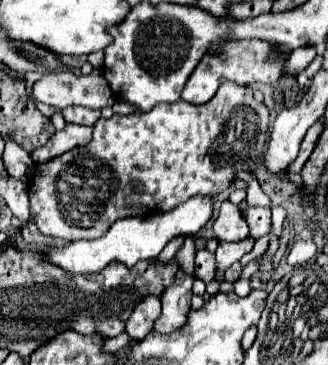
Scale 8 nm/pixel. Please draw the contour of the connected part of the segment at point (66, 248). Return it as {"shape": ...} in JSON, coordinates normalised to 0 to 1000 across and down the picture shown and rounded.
{"shape":[[[582,540],[582,551],[552,556],[527,578],[509,578],[497,589],[473,589],[460,600],[430,595],[381,595],[338,616],[338,627],[284,660],[223,660],[210,671],[155,677],[143,693],[143,715],[162,726],[192,732],[210,748],[296,748],[338,715],[369,715],[387,732],[405,732],[430,710],[466,710],[491,693],[491,682],[509,671],[515,655],[540,644],[582,644],[601,638],[637,600],[643,600],[649,551],[643,540]]]}

